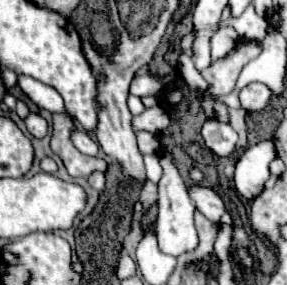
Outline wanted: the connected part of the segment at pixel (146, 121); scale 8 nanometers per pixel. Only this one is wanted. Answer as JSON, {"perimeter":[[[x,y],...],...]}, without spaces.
{"perimeter":[[[153,106],[153,108],[147,108],[139,116],[133,116],[131,124],[133,124],[135,132],[147,130],[151,134],[157,134],[157,132],[161,132],[161,130],[165,130],[169,126],[169,116],[161,106]]]}

